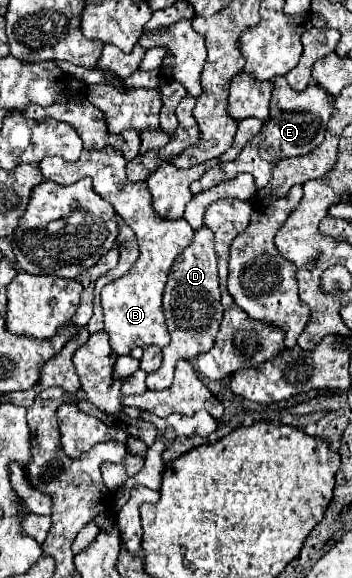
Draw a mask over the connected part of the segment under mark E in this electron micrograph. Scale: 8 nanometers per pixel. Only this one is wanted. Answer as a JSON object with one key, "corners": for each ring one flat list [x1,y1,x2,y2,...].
{"corners":[[276,77,272,83,274,83,274,91,272,91,272,101,270,101,270,119,264,123,262,131,250,139,250,143,242,149,242,153,234,161,222,161,216,167,208,169,198,181,194,181,190,185,190,191,194,195,226,179,232,179,238,173,250,173,256,179,256,187,260,189,270,181,270,171,280,159,308,155,324,141,324,133,326,133,328,119,332,113,332,103,334,103,324,93,324,89,320,89,318,85,310,85,306,87,306,91,298,93,290,89,284,77]]}

